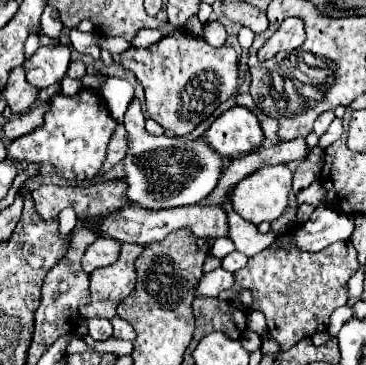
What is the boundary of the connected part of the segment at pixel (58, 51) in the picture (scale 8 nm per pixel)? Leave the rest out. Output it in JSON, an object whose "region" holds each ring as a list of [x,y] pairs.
{"region":[[[53,44],[53,46],[41,46],[25,64],[27,82],[39,90],[49,88],[53,84],[59,84],[63,76],[67,74],[71,50],[65,44]]]}

